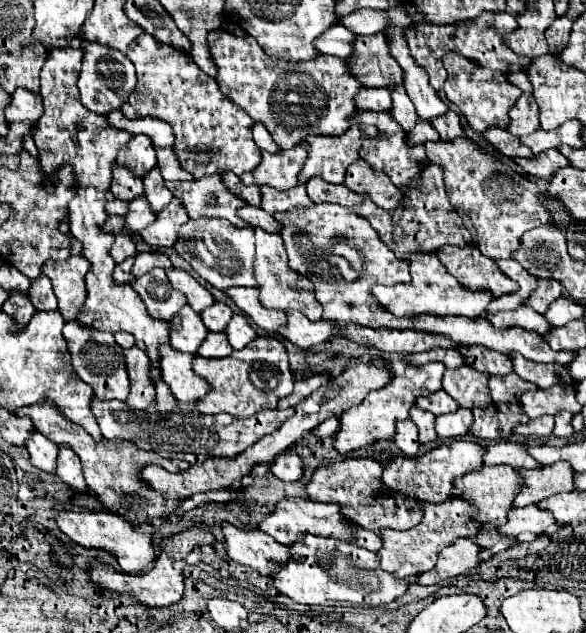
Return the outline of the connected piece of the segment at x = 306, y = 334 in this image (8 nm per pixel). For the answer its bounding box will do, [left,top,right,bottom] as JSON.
[278,312,336,350]

